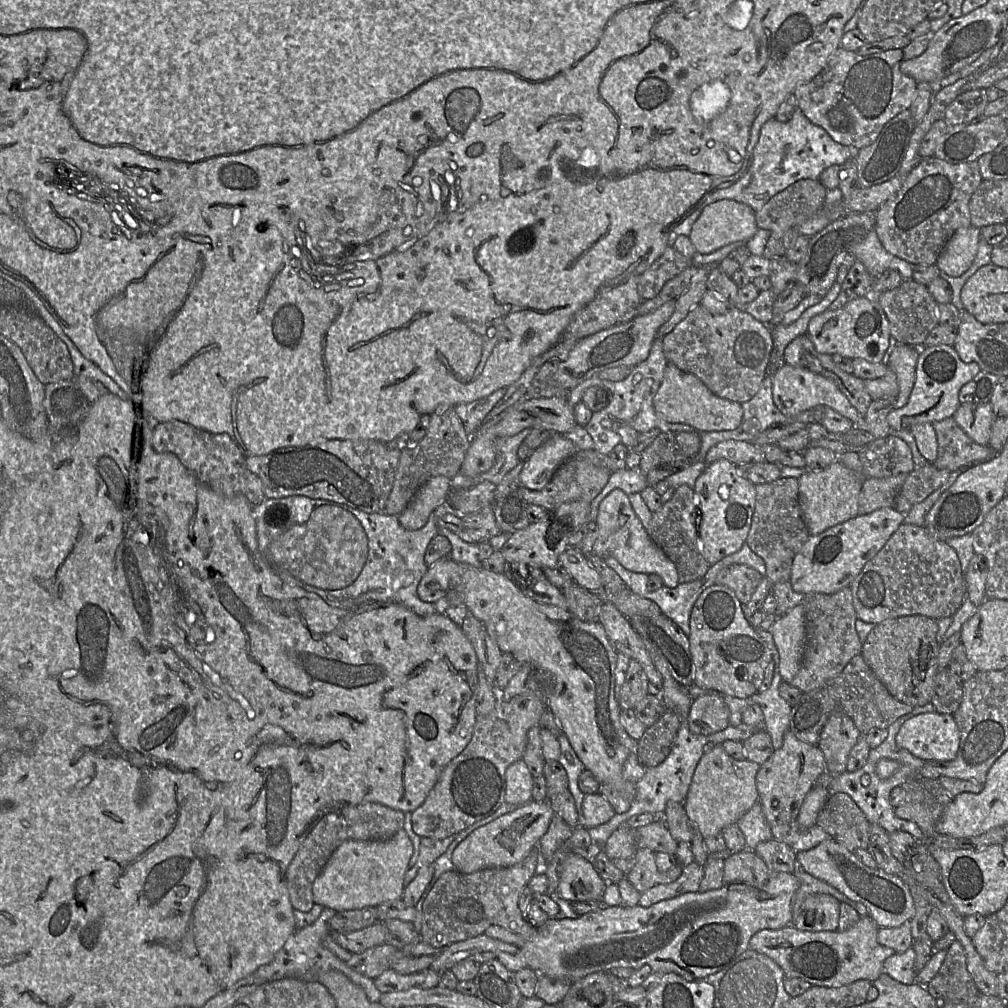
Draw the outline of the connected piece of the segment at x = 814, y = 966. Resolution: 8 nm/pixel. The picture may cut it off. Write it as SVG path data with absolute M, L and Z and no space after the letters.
M860 916L859 920L845 931L800 931L793 925L780 929L764 929L752 936L749 948L774 960L782 969L785 977L799 978L812 986L839 987L863 979L873 982L883 973L883 962L893 955L892 948L880 945L877 941L879 926L870 916Z

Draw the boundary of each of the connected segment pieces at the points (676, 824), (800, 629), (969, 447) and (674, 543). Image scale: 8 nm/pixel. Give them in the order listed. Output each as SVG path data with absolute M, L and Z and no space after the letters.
M668 801L662 815L671 836L675 841L686 842L694 856L694 862L705 866L709 853L705 847L704 837L697 826L689 819L683 803Z
M802 603L794 606L785 614L778 616L772 624L770 632L779 654L779 672L782 681L790 683L800 668L805 650L806 628L804 607Z
M953 415L932 424L938 441L937 457L933 463L938 467L956 471L994 456L992 448L975 442Z
M683 484L677 487L670 500L652 512L651 521L646 530L652 541L659 546L675 565L679 583L691 582L703 577L710 567L700 549L700 540L696 528L696 494L693 488Z

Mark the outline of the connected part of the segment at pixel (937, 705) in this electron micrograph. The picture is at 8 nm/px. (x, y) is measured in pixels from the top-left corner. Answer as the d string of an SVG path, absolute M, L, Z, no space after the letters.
M948 667L938 671L931 699L936 712L953 715L962 700L962 683L961 679Z

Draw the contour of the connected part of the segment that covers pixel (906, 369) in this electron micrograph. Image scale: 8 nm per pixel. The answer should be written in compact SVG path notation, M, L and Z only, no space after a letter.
M897 343L889 357L888 367L895 372L898 382L898 395L894 408L903 407L909 400L915 382L920 348Z

